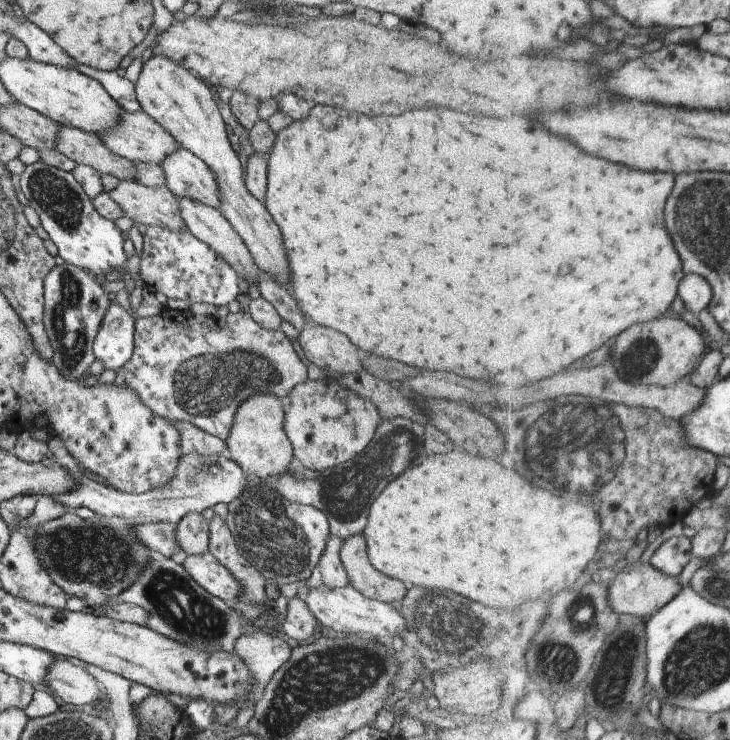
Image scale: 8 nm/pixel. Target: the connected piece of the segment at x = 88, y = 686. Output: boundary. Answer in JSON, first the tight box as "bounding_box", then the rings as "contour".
{"bounding_box":[42,658,105,706],"contour":[[[52,658],[52,665],[48,666],[42,688],[49,694],[55,694],[65,704],[73,706],[98,704],[105,700],[102,686],[85,669],[63,658]]]}

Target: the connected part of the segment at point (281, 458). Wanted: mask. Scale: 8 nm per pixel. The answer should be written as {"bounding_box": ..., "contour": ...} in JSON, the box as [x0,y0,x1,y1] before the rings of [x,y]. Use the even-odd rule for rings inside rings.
{"bounding_box":[225,393,294,481],"contour":[[[257,393],[237,405],[229,434],[225,440],[226,457],[242,470],[243,477],[259,481],[285,473],[294,460],[292,446],[283,430],[284,412],[281,400],[271,393]]]}

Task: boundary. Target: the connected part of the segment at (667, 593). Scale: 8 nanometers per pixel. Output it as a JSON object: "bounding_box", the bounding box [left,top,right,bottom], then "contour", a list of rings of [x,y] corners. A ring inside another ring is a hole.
{"bounding_box":[608,562,681,617],"contour":[[[651,562],[627,564],[621,570],[612,585],[608,588],[608,599],[611,608],[619,615],[637,615],[652,617],[662,606],[668,605],[681,590],[679,580],[667,576],[657,569]]]}

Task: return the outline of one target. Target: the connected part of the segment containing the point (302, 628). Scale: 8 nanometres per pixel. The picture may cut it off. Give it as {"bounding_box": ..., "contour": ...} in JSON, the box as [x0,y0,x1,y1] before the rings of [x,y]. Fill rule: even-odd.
{"bounding_box":[281,595,315,642],"contour":[[[297,595],[292,599],[288,599],[285,618],[283,623],[281,623],[281,630],[283,630],[286,636],[297,640],[297,642],[303,642],[303,640],[307,640],[314,633],[314,626],[315,618],[309,612],[305,603]]]}

